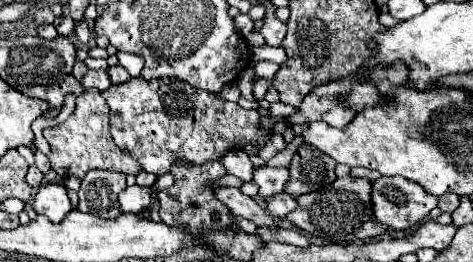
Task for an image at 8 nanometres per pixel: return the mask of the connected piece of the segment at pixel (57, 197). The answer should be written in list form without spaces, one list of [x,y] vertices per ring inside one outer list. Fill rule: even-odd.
[[[48,184],[38,190],[38,194],[34,198],[34,210],[38,214],[48,216],[52,222],[60,222],[72,210],[72,202],[66,196],[64,186]]]

